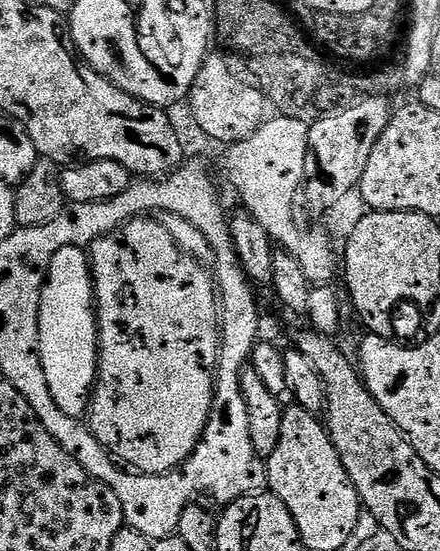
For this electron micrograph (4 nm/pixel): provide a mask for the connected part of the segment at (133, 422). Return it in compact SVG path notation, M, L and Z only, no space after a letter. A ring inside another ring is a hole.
M151 216L133 218L111 234L92 242L89 247L91 277L94 279L94 305L97 307L98 319L98 377L91 392L85 421L93 436L97 436L97 440L111 453L112 458L140 474L167 474L170 470L176 470L195 451L195 445L201 440L203 429L211 415L211 405L215 399L215 372L219 365L220 328L216 283L208 267L206 270L201 263L186 258L179 251L178 244L171 239L170 232L155 220Z

